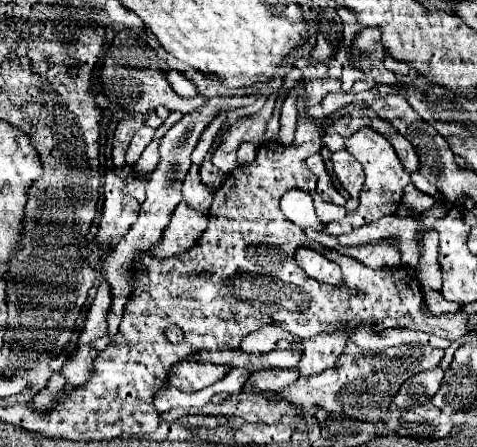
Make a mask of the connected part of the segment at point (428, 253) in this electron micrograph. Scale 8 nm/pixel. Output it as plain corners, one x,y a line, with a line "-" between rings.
437,231
429,233
429,237
425,241
421,241
425,245
425,253
421,257
421,265
417,269
417,279
421,281
421,285
433,289
433,291
441,291
441,265
437,261
439,255
439,245
437,245

